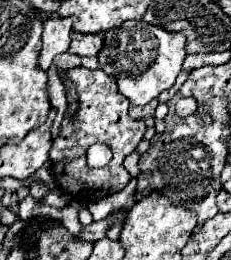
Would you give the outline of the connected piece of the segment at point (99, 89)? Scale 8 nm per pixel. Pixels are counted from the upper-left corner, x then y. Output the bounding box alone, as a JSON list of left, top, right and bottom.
[49,66,145,202]

